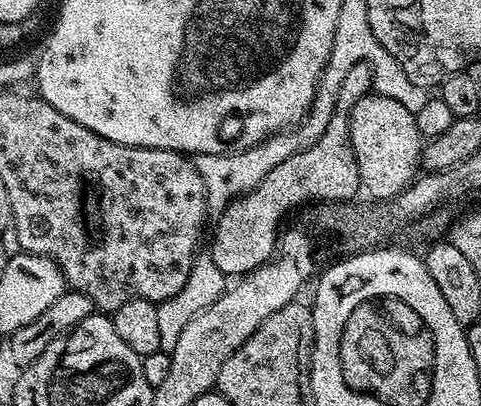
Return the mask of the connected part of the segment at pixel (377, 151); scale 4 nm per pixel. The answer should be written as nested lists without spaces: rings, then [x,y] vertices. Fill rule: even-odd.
[[[378,94],[362,96],[349,113],[348,128],[357,164],[359,183],[362,191],[364,193],[368,192],[375,199],[372,201],[389,201],[398,192],[403,191],[412,180],[416,179],[421,137],[417,130],[414,112],[405,110],[405,106],[401,106],[401,102],[397,102],[393,98],[385,98]]]

